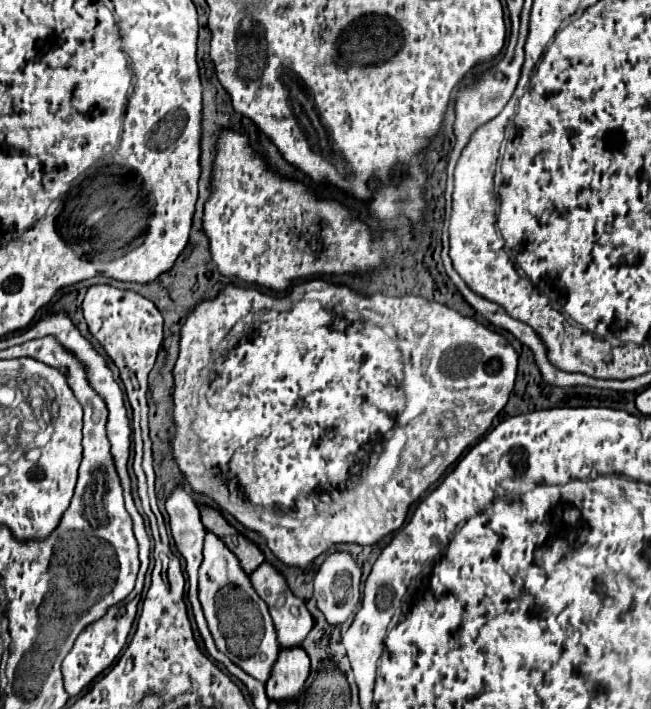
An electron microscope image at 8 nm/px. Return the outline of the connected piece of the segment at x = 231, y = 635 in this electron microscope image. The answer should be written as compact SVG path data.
M205 530L203 564L199 568L199 602L205 610L209 630L217 648L257 680L267 680L279 654L277 632L267 604L255 592L249 574L241 568L239 558L223 544L219 536Z

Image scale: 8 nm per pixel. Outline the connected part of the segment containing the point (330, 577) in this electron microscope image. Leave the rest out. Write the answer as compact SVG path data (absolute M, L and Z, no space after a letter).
M335 550L325 558L325 562L321 564L315 576L315 598L317 598L317 608L325 614L327 622L331 624L345 622L347 616L357 610L361 598L361 566L349 552Z

